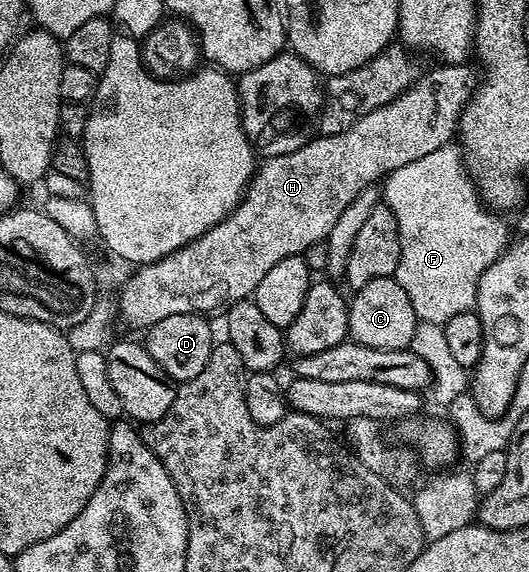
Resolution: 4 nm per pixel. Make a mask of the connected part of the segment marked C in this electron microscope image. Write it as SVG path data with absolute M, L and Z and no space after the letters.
M389 276L373 278L354 295L350 297L347 310L347 330L354 343L374 348L406 348L412 343L417 317L409 294L405 294L398 280Z

